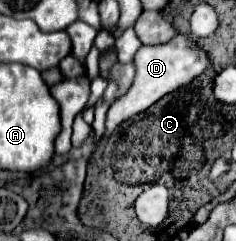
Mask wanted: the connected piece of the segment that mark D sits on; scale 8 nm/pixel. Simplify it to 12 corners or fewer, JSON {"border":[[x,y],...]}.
{"border":[[186,35],[142,45],[130,89],[106,113],[109,135],[166,93],[208,57]]}

